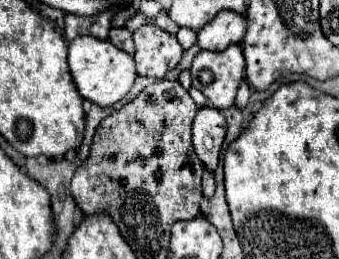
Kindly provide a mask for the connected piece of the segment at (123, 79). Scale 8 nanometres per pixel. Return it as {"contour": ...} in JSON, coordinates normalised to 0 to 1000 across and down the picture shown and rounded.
{"contour":[[[242,135],[201,166],[201,259],[236,367],[295,413],[324,413],[342,390],[366,382],[401,305],[389,212],[372,212],[324,158],[301,158],[260,135]]]}

